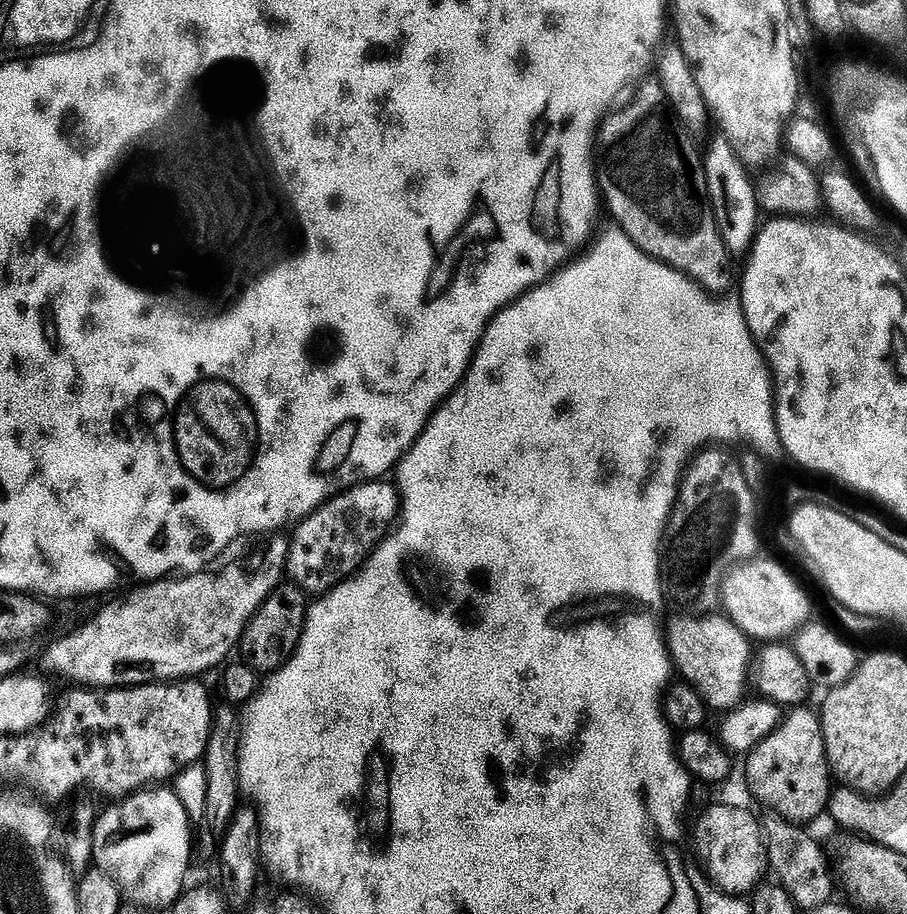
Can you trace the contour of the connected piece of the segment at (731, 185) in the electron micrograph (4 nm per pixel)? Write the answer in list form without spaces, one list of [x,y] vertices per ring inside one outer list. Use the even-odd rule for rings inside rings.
[[[719,142],[709,152],[705,153],[705,176],[708,184],[708,195],[712,197],[720,233],[729,253],[733,255],[744,253],[752,244],[758,226],[760,203],[757,189],[752,186],[748,176],[749,171],[737,155],[735,147],[727,142]]]

